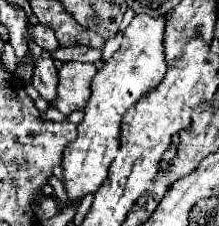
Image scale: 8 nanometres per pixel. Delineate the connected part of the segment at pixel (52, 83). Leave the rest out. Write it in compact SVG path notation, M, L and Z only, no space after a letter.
M42 52L38 60L34 60L34 76L32 86L38 90L38 94L50 104L56 100L56 88L58 88L58 70L50 58L50 52Z

